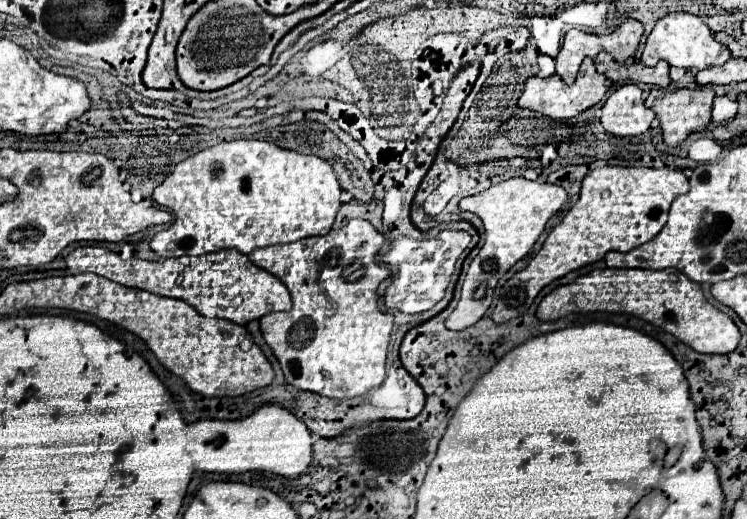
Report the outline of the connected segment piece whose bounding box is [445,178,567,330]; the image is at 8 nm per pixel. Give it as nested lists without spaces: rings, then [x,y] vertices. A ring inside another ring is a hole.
[[[525,178],[505,180],[501,184],[491,186],[485,192],[467,196],[459,202],[461,210],[473,212],[481,218],[481,222],[485,226],[485,244],[469,266],[457,308],[451,312],[451,316],[445,322],[445,326],[449,330],[465,330],[483,318],[483,314],[489,310],[489,306],[493,302],[493,292],[495,292],[499,278],[517,260],[521,260],[523,256],[529,254],[529,250],[541,236],[545,224],[549,222],[549,218],[555,216],[563,208],[565,202],[567,202],[567,192],[561,186],[541,182],[541,180],[531,182]]]

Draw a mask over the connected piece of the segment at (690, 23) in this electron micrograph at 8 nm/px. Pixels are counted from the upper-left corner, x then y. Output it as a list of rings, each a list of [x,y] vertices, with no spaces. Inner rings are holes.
[[[673,12],[669,16],[663,16],[655,24],[653,32],[647,38],[641,62],[645,66],[655,66],[659,60],[665,60],[669,66],[687,68],[687,70],[691,70],[691,68],[703,70],[703,68],[711,68],[711,66],[723,66],[729,58],[731,58],[729,48],[721,46],[713,38],[713,32],[699,16],[693,16],[687,12]]]

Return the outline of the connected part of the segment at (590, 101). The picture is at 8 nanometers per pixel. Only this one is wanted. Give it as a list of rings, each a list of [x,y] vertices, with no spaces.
[[[585,58],[581,68],[579,68],[577,80],[571,86],[567,86],[557,74],[549,76],[549,78],[539,78],[539,76],[527,78],[525,90],[519,96],[517,104],[519,104],[519,108],[539,112],[539,114],[543,114],[547,118],[553,118],[553,120],[567,120],[567,118],[573,118],[573,116],[581,114],[583,110],[595,106],[605,96],[605,92],[607,92],[607,78],[595,70],[593,58]]]

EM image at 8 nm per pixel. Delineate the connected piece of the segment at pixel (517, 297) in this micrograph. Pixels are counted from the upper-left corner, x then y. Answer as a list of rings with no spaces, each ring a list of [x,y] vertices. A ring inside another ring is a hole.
[[[605,166],[605,168],[595,168],[591,170],[581,184],[581,194],[579,200],[571,206],[571,210],[567,212],[567,216],[549,232],[543,248],[535,254],[535,258],[527,264],[525,270],[517,272],[509,282],[505,282],[505,286],[499,292],[499,302],[493,310],[493,320],[495,322],[507,322],[511,318],[517,318],[521,314],[525,314],[533,300],[537,298],[537,294],[543,290],[543,286],[551,284],[557,278],[563,278],[565,274],[569,274],[571,270],[583,268],[587,264],[599,262],[603,260],[603,256],[611,250],[617,252],[629,252],[649,240],[653,240],[661,228],[667,222],[667,212],[671,202],[679,196],[679,194],[687,194],[689,192],[689,180],[687,176],[677,170],[677,168],[623,168],[623,166]]]

